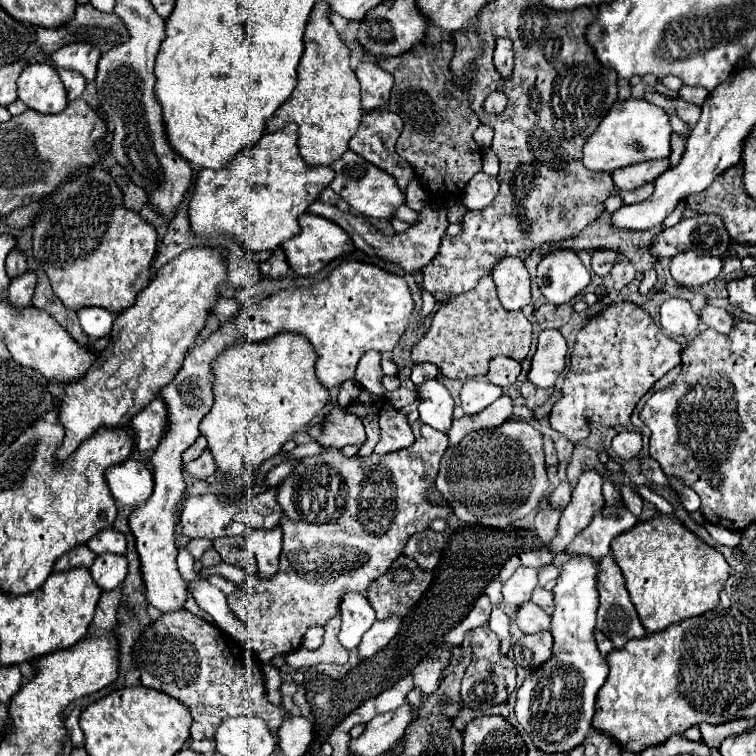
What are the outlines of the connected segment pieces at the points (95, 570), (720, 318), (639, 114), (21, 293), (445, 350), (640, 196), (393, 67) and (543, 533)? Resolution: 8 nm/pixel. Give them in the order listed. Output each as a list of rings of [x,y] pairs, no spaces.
[[[101,554],[101,556],[95,558],[89,572],[91,572],[93,582],[103,592],[111,592],[125,580],[125,576],[127,576],[127,560],[125,560],[125,556]]]
[[[707,304],[699,312],[699,316],[709,328],[713,328],[713,330],[717,330],[721,334],[727,334],[731,330],[731,326],[733,326],[733,316],[729,312],[725,312],[723,308],[717,308],[717,306],[711,306],[711,304]]]
[[[629,98],[625,102],[617,102],[603,118],[603,124],[599,124],[599,128],[589,136],[583,148],[583,164],[589,170],[613,172],[623,166],[669,158],[671,134],[673,130],[669,124],[669,116],[663,108],[647,102],[645,98]]]
[[[27,270],[23,276],[15,276],[15,280],[11,280],[11,286],[9,286],[11,302],[15,306],[29,306],[31,296],[35,292],[35,284],[37,284],[37,276],[33,270]]]
[[[483,276],[477,286],[441,302],[429,330],[411,348],[411,362],[435,364],[449,380],[487,376],[487,366],[495,356],[509,356],[523,362],[531,346],[531,322],[523,312],[505,310],[495,294],[491,276]]]
[[[645,184],[643,188],[637,188],[637,190],[633,190],[633,192],[619,192],[619,196],[623,198],[625,204],[639,204],[639,202],[647,200],[653,190],[655,190],[653,184]]]
[[[443,42],[443,58],[439,58],[439,46],[415,44],[397,58],[379,60],[379,66],[395,76],[389,110],[405,120],[405,128],[397,140],[397,154],[415,168],[427,192],[445,192],[447,186],[463,192],[473,174],[481,172],[481,150],[473,140],[473,132],[481,122],[471,112],[467,92],[451,84],[453,74],[449,64],[453,52],[453,42]]]
[[[545,506],[543,510],[539,510],[539,514],[535,518],[535,530],[537,530],[537,536],[545,544],[549,544],[551,538],[555,536],[555,530],[557,530],[561,512],[563,512],[561,508],[553,508],[553,506]]]

